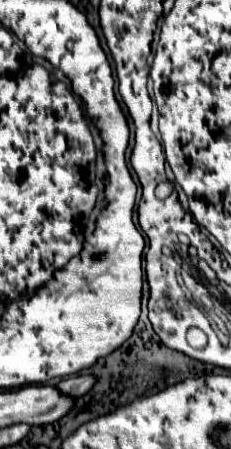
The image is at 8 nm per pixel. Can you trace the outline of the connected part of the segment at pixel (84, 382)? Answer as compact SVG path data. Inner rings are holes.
M76 375L76 377L68 377L68 379L60 381L60 383L56 385L56 389L58 389L60 393L68 395L68 397L78 399L80 395L84 395L84 393L88 393L88 391L92 389L94 381L96 381L96 379L94 379L92 375Z

